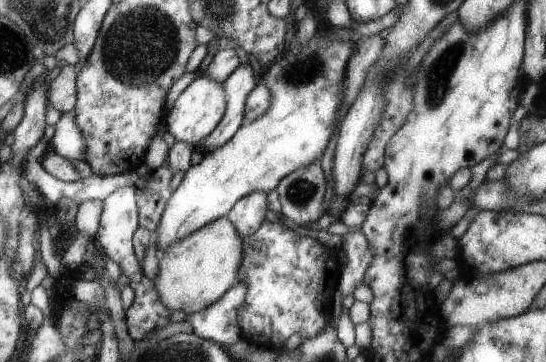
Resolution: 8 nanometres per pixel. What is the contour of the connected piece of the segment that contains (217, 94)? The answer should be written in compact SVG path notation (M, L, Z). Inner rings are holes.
M208 76L197 77L182 90L173 107L167 110L163 124L170 140L182 140L199 146L201 141L214 131L227 108L224 86Z

